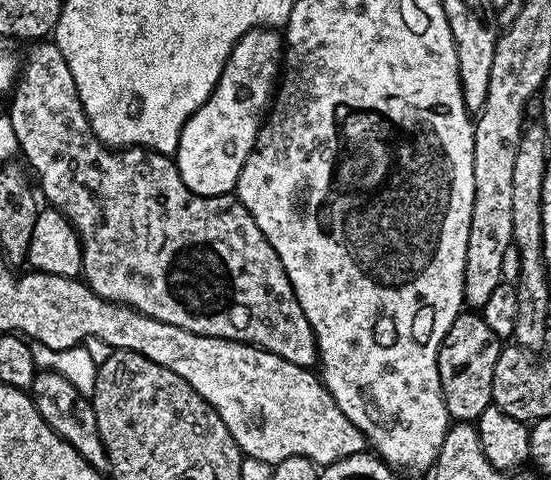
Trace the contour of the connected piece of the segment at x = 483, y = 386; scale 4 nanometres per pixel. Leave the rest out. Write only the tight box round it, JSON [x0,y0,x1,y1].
[437,310,502,422]

